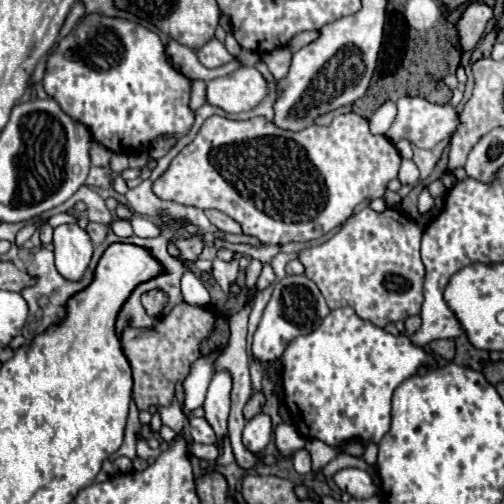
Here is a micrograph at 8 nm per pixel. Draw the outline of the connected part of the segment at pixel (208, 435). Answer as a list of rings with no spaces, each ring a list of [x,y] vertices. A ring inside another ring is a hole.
[[[204,418],[190,420],[190,434],[192,434],[194,442],[200,442],[200,444],[216,444],[218,442],[212,426]]]

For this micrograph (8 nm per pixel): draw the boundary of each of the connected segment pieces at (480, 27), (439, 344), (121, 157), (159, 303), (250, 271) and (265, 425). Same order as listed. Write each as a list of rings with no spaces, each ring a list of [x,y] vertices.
[[[472,2],[466,6],[460,22],[458,22],[458,32],[460,32],[460,44],[464,52],[470,52],[476,48],[476,44],[484,38],[488,22],[494,18],[492,8],[488,8],[482,2]]]
[[[450,338],[432,340],[428,346],[430,346],[430,350],[432,350],[436,356],[440,356],[440,358],[444,358],[444,360],[452,360],[452,358],[454,358],[454,340],[450,340]]]
[[[113,153],[110,159],[109,167],[117,173],[123,172],[129,167],[128,155]]]
[[[150,290],[150,292],[142,294],[142,306],[144,306],[146,314],[154,320],[160,318],[166,302],[168,302],[168,296],[162,290]]]
[[[250,260],[248,268],[246,268],[246,286],[250,290],[256,288],[256,280],[260,276],[260,272],[262,272],[262,262],[260,260]]]
[[[260,412],[252,420],[246,422],[246,428],[244,428],[244,446],[250,452],[260,454],[268,446],[270,436],[272,436],[272,420],[270,420],[268,414]]]

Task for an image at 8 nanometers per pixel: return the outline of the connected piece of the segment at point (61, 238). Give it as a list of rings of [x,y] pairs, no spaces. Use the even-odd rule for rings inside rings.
[[[64,224],[54,230],[54,254],[56,268],[68,280],[82,280],[90,260],[94,244],[86,230],[78,224]]]

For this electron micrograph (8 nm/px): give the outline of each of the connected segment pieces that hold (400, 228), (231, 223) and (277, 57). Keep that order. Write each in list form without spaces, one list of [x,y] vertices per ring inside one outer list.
[[[364,208],[362,212],[354,214],[334,238],[330,238],[320,246],[302,250],[300,262],[306,268],[304,274],[320,288],[322,296],[326,298],[332,310],[350,306],[356,310],[360,318],[370,320],[372,324],[384,328],[390,322],[406,320],[408,316],[420,314],[422,284],[424,284],[424,264],[420,260],[420,238],[422,238],[422,228],[416,222],[412,222],[408,216],[400,214],[398,210],[386,208],[384,212],[378,214],[372,208]]]
[[[206,210],[204,214],[208,216],[208,220],[210,220],[218,230],[222,230],[222,232],[226,232],[226,234],[240,234],[240,232],[242,232],[242,230],[240,230],[240,224],[238,224],[236,220],[232,220],[230,216],[226,216],[224,212],[220,212],[220,210]]]
[[[284,46],[284,48],[278,48],[278,50],[272,50],[272,52],[264,54],[262,60],[268,64],[268,68],[276,76],[276,80],[282,80],[288,74],[292,52]]]

